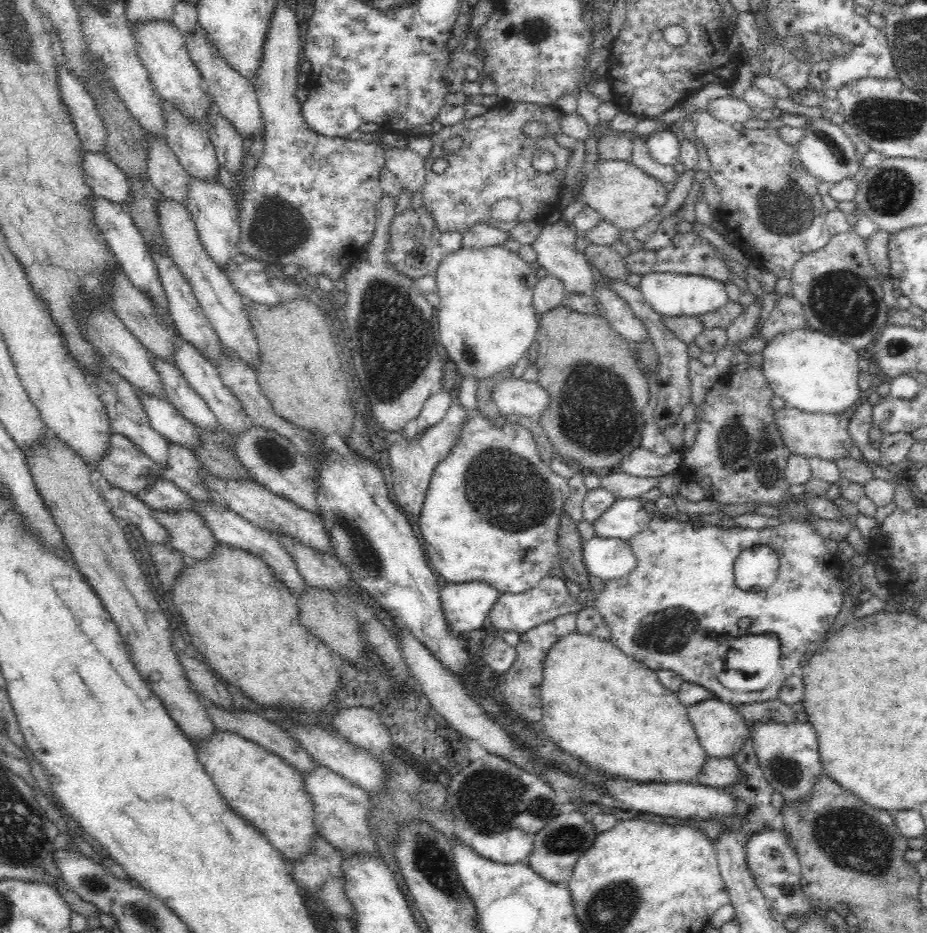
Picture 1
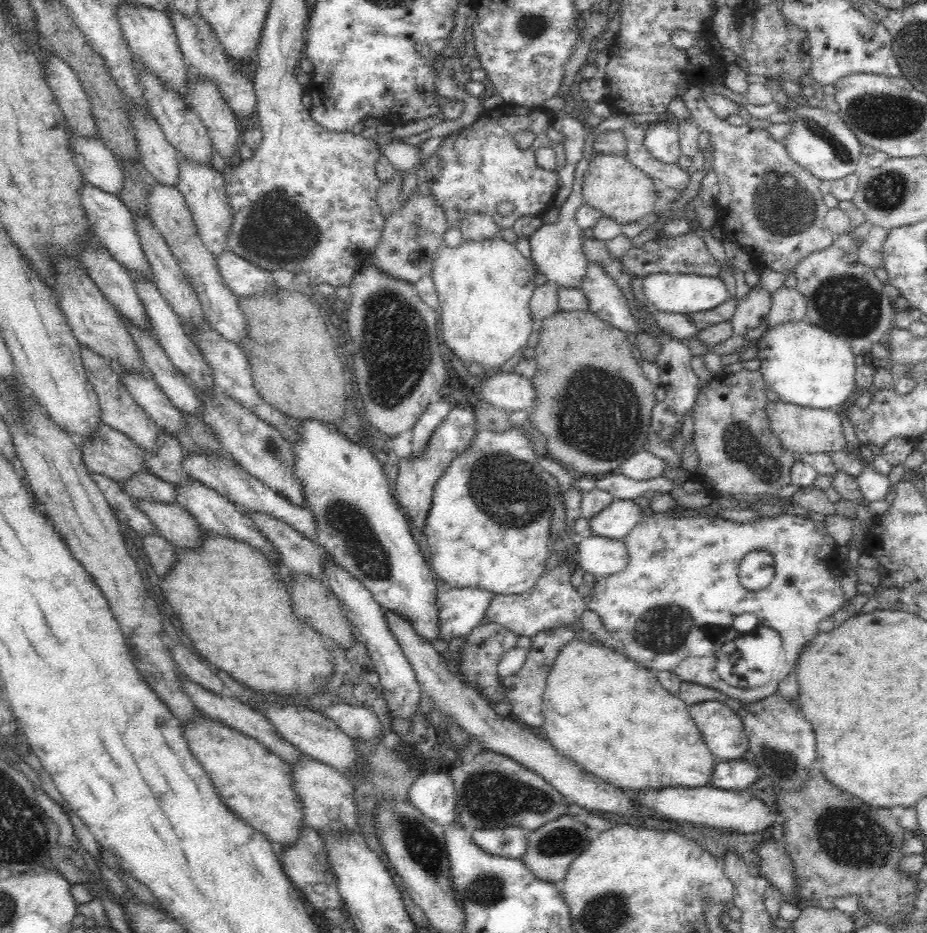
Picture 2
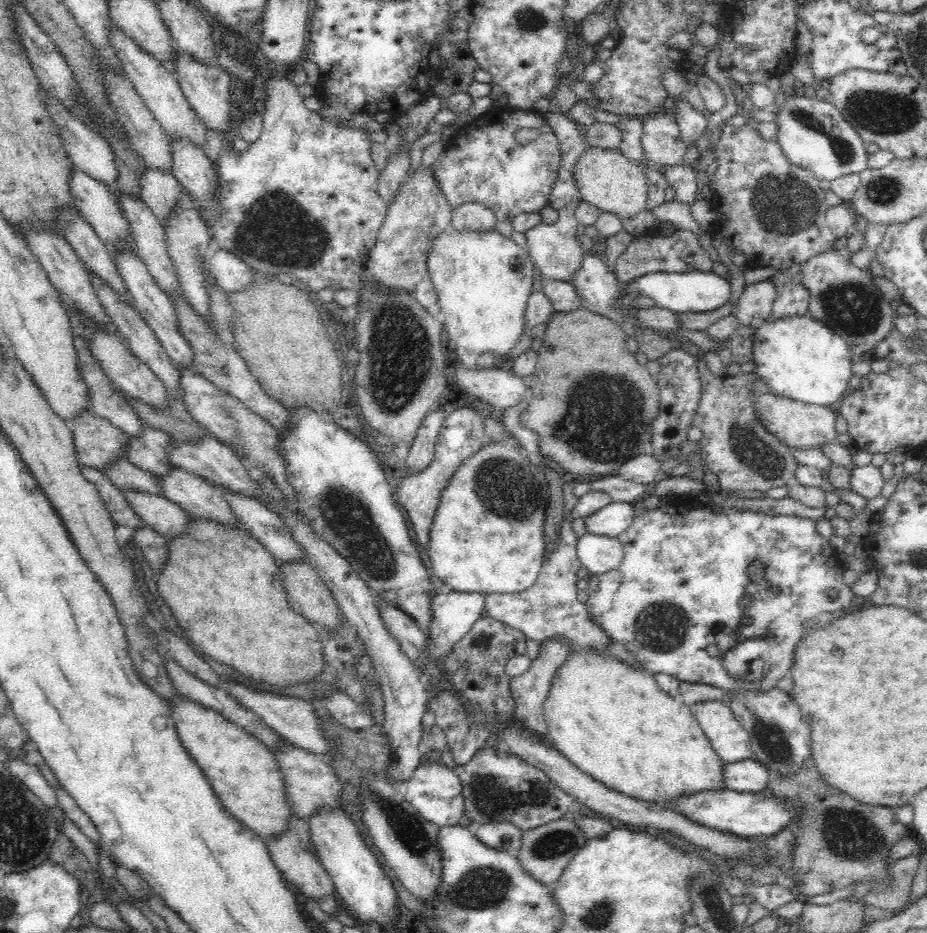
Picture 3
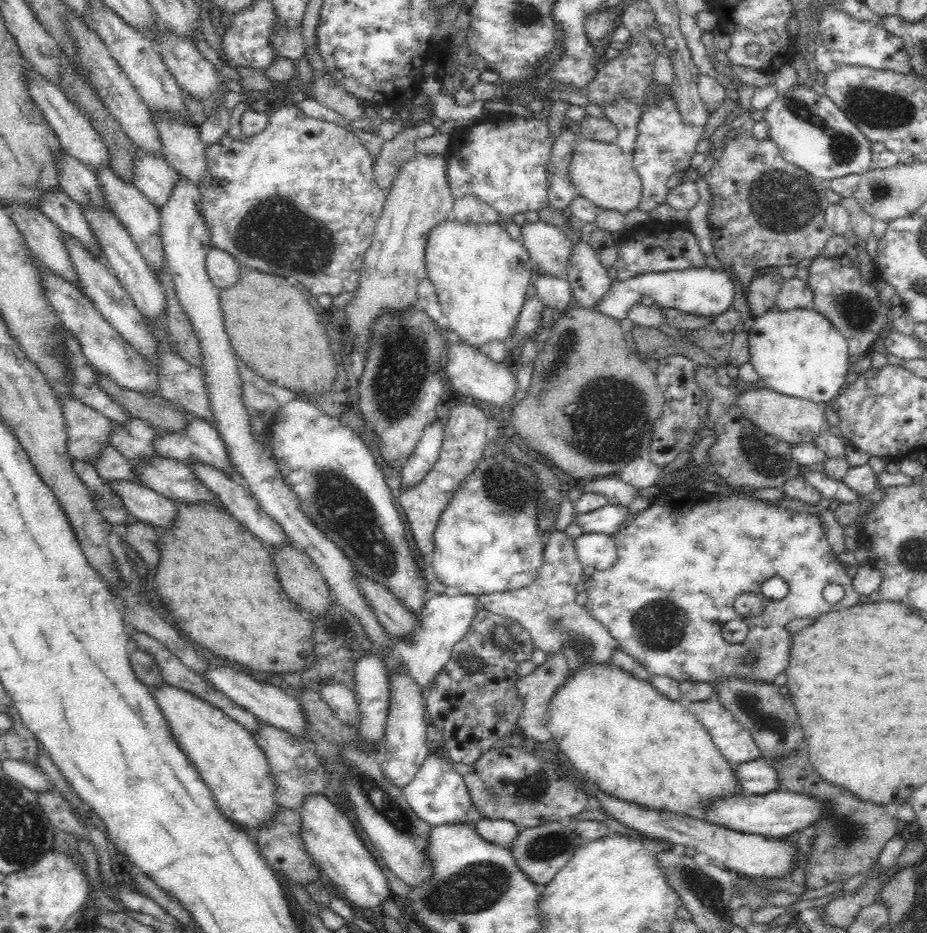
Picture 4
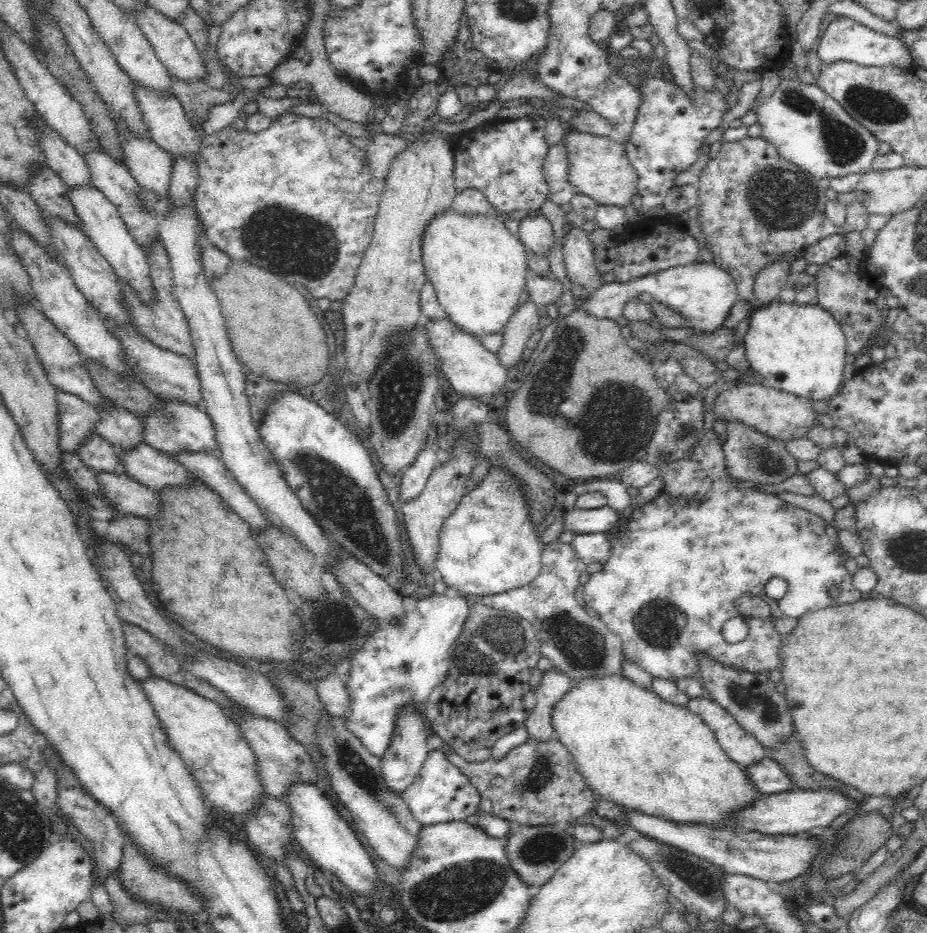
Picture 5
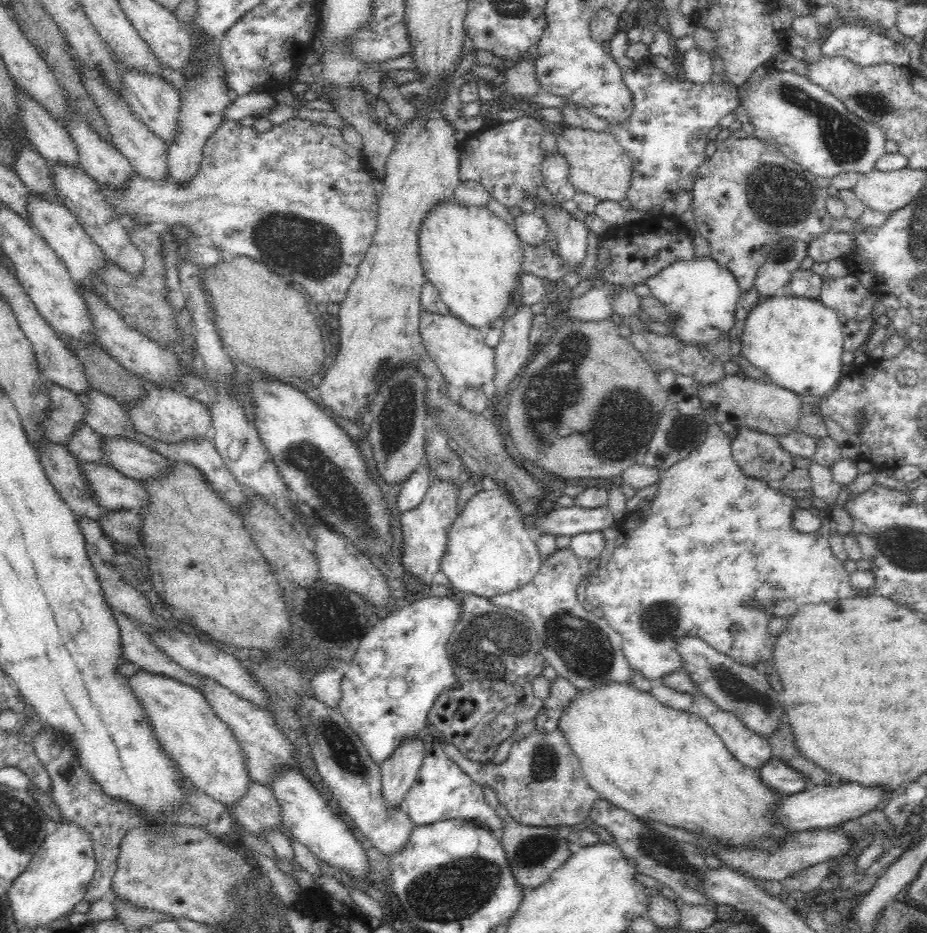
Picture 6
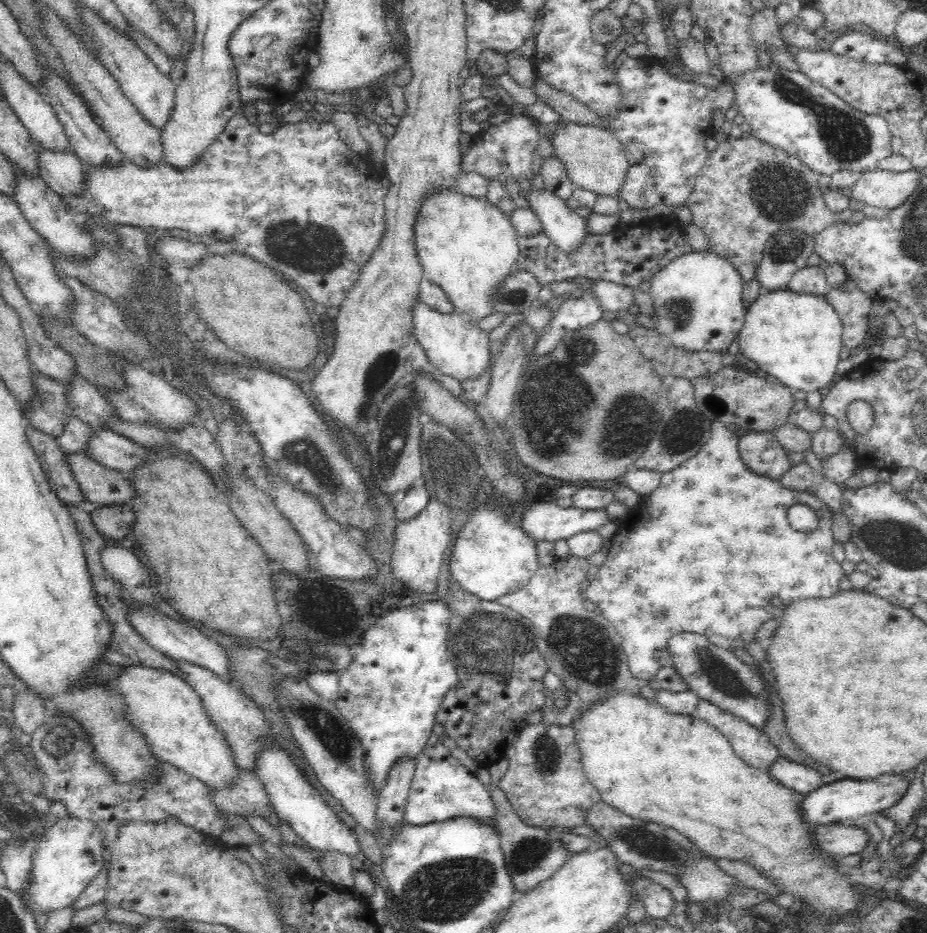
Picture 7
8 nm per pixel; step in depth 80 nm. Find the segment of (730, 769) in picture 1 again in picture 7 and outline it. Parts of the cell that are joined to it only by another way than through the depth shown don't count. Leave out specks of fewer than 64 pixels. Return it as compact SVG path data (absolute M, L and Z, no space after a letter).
M778 756L770 766L766 768L768 775L776 779L780 785L784 785L793 791L804 793L812 792L814 788L822 786L820 773L816 769L804 766L796 761Z

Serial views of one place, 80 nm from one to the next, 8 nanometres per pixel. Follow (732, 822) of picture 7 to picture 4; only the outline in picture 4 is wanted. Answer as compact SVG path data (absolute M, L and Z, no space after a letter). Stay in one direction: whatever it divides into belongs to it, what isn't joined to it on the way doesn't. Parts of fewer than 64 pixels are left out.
M612 662L584 664L574 672L569 670L568 678L557 688L547 710L547 727L556 750L564 752L571 766L589 782L620 800L697 816L709 799L745 794L732 773L733 765L716 749L708 731L688 712L683 701L668 699L650 681L636 678Z

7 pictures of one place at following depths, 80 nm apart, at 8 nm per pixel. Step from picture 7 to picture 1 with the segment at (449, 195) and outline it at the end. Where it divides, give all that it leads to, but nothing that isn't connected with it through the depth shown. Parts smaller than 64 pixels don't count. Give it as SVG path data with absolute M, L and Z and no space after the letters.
M503 246L447 252L435 272L439 290L438 340L463 378L472 377L478 382L511 370L534 340L538 340L539 322L533 305L533 290L538 279L535 272L535 266Z

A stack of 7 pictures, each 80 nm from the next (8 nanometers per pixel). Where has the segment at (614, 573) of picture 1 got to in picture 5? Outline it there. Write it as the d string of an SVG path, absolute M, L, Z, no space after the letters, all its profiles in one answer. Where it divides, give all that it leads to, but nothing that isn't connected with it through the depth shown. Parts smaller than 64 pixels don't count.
M608 533L580 534L572 540L576 557L580 558L586 565L601 563L602 567L608 564L613 543Z

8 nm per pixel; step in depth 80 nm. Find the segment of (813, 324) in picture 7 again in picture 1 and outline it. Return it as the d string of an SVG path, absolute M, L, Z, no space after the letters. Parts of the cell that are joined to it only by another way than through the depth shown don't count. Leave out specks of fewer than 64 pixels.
M806 327L785 333L780 333L772 339L763 350L763 375L769 382L775 396L785 401L788 408L796 408L808 413L840 414L848 408L853 408L864 396L858 387L859 358L852 345L841 341L834 336L828 336L820 331Z

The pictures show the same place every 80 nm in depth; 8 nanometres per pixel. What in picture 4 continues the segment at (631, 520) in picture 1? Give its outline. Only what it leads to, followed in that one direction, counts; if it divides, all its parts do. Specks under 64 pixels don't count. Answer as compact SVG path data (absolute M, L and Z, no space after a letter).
M608 503L598 510L586 514L576 513L574 520L586 534L613 535L620 530L620 525L629 513L627 506Z

